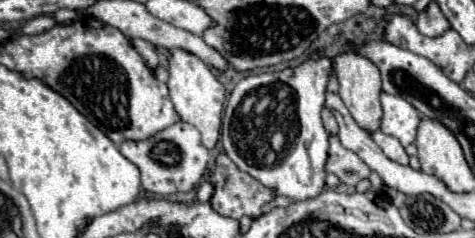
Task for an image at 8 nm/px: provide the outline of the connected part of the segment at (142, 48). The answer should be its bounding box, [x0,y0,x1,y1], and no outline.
[134,38,158,70]

